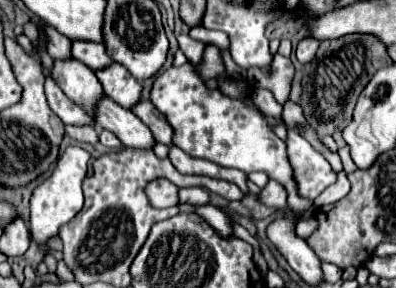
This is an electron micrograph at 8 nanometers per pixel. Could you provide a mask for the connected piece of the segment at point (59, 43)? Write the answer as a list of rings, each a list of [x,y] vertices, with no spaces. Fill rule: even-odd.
[[[50,25],[44,27],[46,35],[48,35],[48,55],[52,59],[60,59],[60,61],[66,61],[66,59],[72,59],[72,53],[70,53],[70,45],[72,41],[64,35],[60,35],[56,29],[52,29]]]

